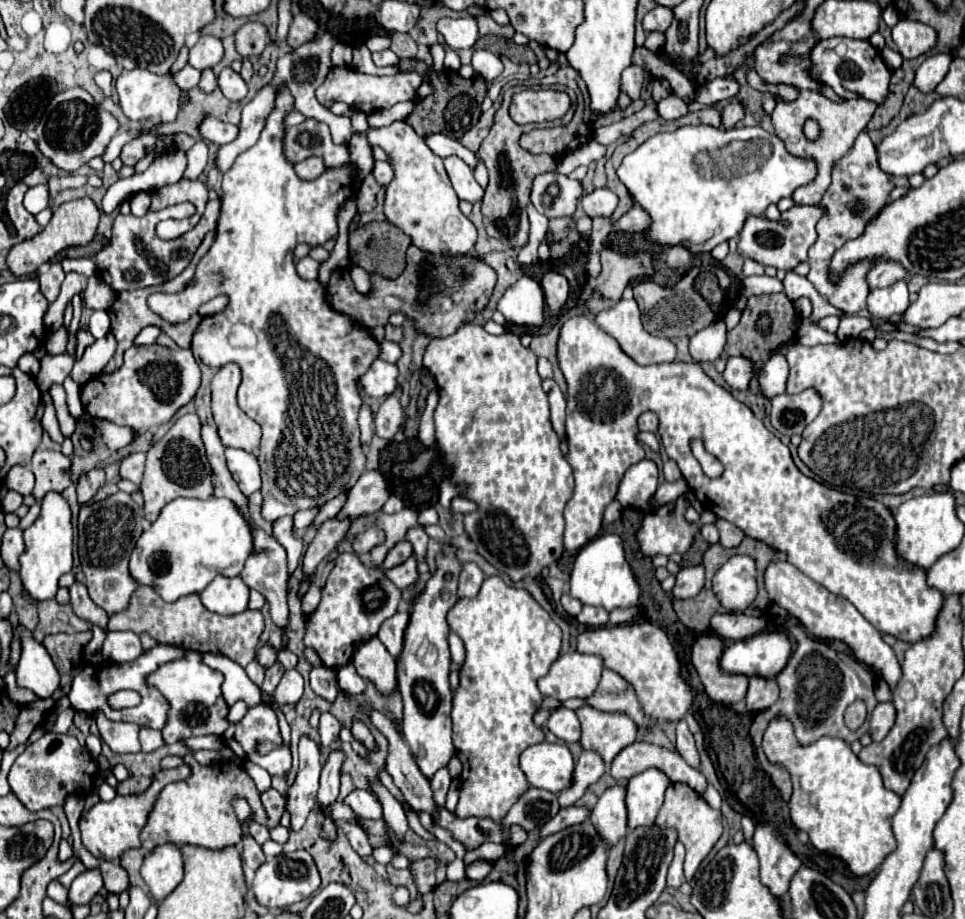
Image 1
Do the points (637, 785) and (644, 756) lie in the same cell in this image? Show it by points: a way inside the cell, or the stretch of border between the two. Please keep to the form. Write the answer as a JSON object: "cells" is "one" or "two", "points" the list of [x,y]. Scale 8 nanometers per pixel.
{"cells":"two","points":[[624,782],[628,781],[632,776],[648,770],[648,768],[657,768],[660,769],[660,772],[666,774],[671,783]]}

